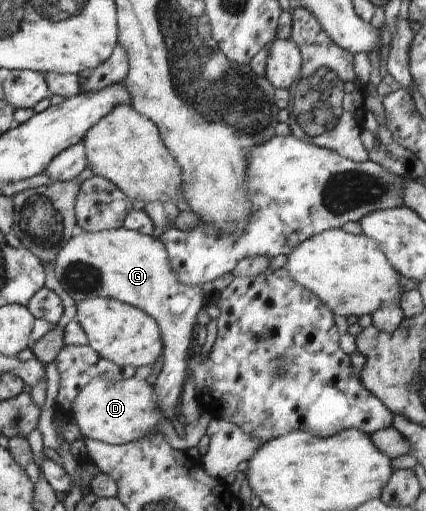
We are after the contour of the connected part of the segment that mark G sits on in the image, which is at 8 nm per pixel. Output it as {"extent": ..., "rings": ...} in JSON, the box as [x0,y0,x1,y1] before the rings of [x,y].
{"extent":[54,225,203,419],"rings":[[[125,225],[120,229],[109,229],[96,233],[88,233],[83,230],[76,231],[74,238],[58,252],[54,271],[63,290],[77,303],[85,299],[107,297],[117,299],[125,304],[135,305],[149,316],[154,317],[161,329],[164,346],[162,352],[163,368],[161,368],[155,382],[155,388],[158,392],[158,407],[163,418],[173,419],[175,408],[177,408],[177,398],[183,390],[185,378],[188,378],[189,363],[187,362],[187,356],[189,356],[189,346],[191,346],[191,340],[193,340],[193,326],[197,322],[199,310],[203,308],[203,290],[201,290],[201,287],[179,282],[169,253],[166,251],[166,245],[162,241],[153,238],[152,235],[147,236],[141,234],[141,232],[129,230]]]}

